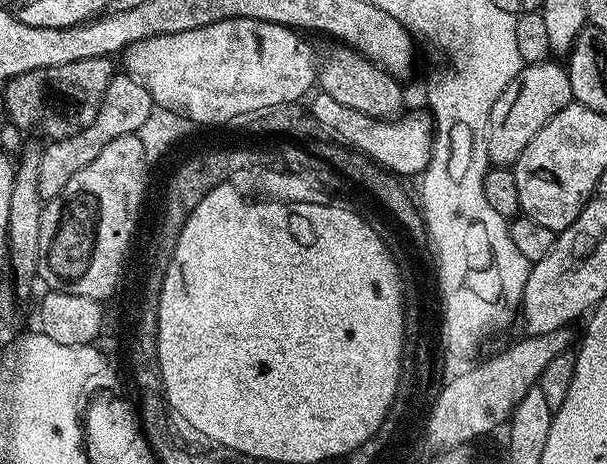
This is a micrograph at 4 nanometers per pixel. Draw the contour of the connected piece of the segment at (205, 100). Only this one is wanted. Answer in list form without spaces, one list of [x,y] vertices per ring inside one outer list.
[[[233,17],[217,21],[208,27],[196,27],[192,31],[180,31],[176,35],[160,35],[149,37],[147,41],[138,41],[125,50],[124,58],[126,57],[126,63],[131,69],[129,72],[141,85],[145,85],[157,108],[167,109],[169,113],[179,113],[199,126],[222,127],[232,117],[240,114],[242,107],[263,109],[298,103],[303,100],[302,96],[305,98],[315,88],[314,53],[302,37],[305,36],[301,32],[286,25]]]

